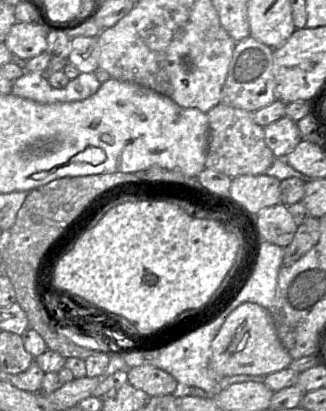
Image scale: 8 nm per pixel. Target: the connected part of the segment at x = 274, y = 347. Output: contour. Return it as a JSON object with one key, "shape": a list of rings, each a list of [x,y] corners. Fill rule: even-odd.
{"shape":[[[244,302],[233,310],[211,344],[210,366],[217,378],[231,375],[262,375],[288,368],[292,357],[281,343],[271,310],[256,303]]]}

